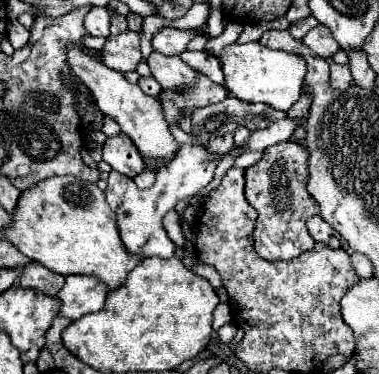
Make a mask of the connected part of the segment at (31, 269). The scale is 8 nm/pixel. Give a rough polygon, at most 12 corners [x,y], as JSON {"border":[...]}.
{"border":[[38,262],[22,268],[20,286],[56,296],[64,276]]}

